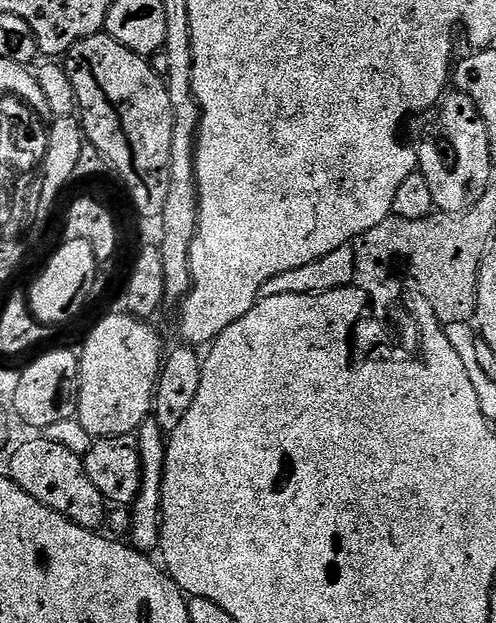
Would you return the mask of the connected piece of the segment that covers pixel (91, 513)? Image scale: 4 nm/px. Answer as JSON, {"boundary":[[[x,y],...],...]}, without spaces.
{"boundary":[[[28,440],[13,450],[6,472],[17,486],[26,490],[26,494],[38,498],[38,502],[50,506],[50,510],[70,518],[78,526],[96,530],[101,527],[100,523],[105,523],[105,498],[98,486],[90,482],[79,451],[76,453],[56,440]]]}

